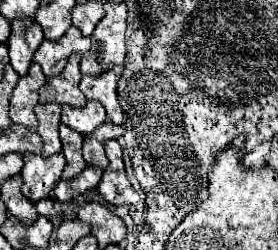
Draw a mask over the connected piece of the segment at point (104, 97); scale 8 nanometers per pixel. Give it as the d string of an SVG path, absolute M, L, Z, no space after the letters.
M114 67L112 71L104 75L96 75L96 77L84 75L80 81L80 91L92 101L100 101L106 109L108 119L118 125L124 123L124 113L122 113L122 107L118 103L118 93L116 93L120 75L122 75L122 67Z

